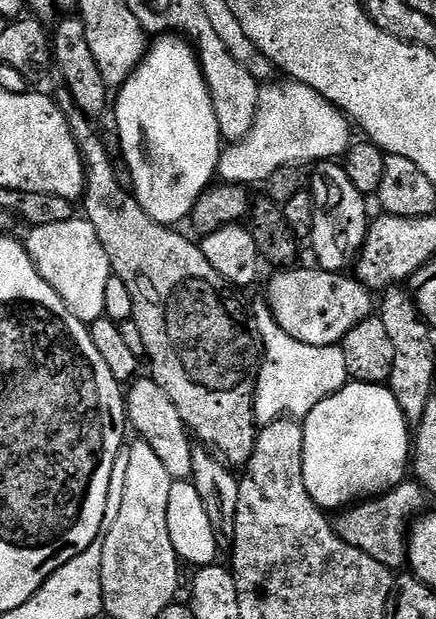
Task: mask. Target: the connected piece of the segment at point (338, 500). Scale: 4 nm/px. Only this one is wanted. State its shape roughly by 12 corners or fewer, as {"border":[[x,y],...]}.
{"border":[[385,385],[304,417],[303,483],[340,511],[406,480],[411,426]]}

